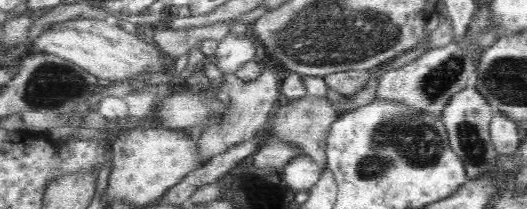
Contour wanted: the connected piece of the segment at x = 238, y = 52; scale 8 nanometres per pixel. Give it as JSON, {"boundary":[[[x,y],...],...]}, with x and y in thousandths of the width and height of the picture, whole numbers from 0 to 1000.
{"boundary":[[[433,158],[414,196],[408,249],[410,316],[425,354],[446,354],[448,335],[467,297],[482,292],[495,258],[490,201],[474,172],[448,172]]]}

